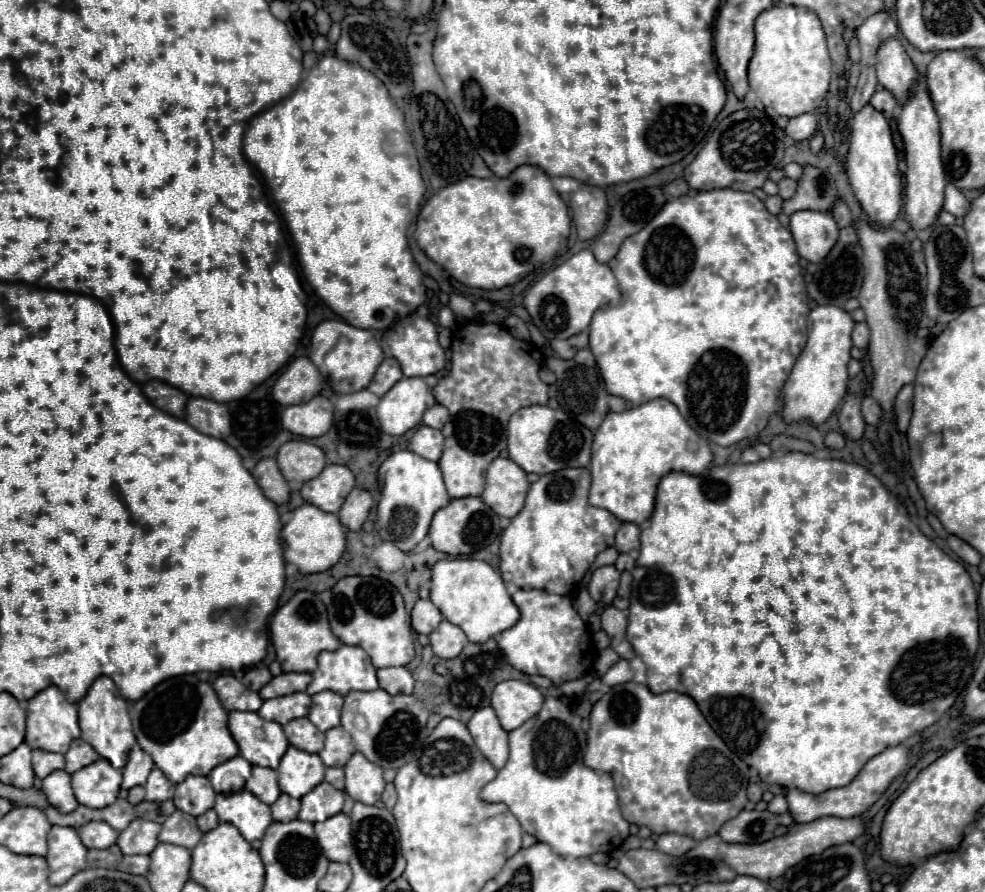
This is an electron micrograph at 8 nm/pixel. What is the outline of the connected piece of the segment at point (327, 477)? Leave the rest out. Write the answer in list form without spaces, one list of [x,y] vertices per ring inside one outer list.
[[[328,464],[320,472],[320,476],[304,482],[300,492],[308,504],[324,512],[336,514],[352,488],[354,488],[354,474],[346,466]]]

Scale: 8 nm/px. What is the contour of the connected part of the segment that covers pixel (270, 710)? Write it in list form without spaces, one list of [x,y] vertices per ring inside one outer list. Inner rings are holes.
[[[296,692],[296,694],[264,700],[258,714],[264,720],[274,720],[278,724],[286,724],[294,718],[308,716],[308,710],[310,710],[310,696],[306,692]]]

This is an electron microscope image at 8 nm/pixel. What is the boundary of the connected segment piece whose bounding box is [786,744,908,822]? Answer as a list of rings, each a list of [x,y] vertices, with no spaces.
[[[898,744],[898,746],[886,748],[882,754],[870,758],[866,762],[866,766],[858,772],[858,776],[848,786],[832,788],[832,790],[826,790],[816,796],[800,792],[800,790],[788,790],[786,798],[788,798],[790,814],[794,816],[796,822],[812,822],[822,816],[838,816],[838,818],[860,816],[884,794],[884,790],[890,786],[890,782],[902,774],[906,764],[908,764],[908,748],[904,744]]]

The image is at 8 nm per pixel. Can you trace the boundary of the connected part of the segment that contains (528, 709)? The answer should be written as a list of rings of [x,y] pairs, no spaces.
[[[522,680],[500,682],[492,692],[492,708],[506,732],[522,726],[528,718],[536,716],[542,708],[542,702],[542,692]]]

